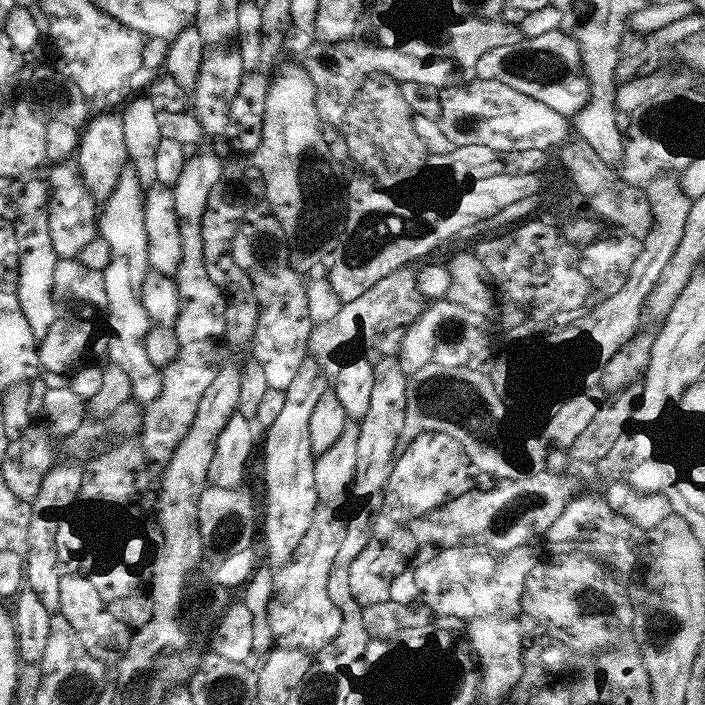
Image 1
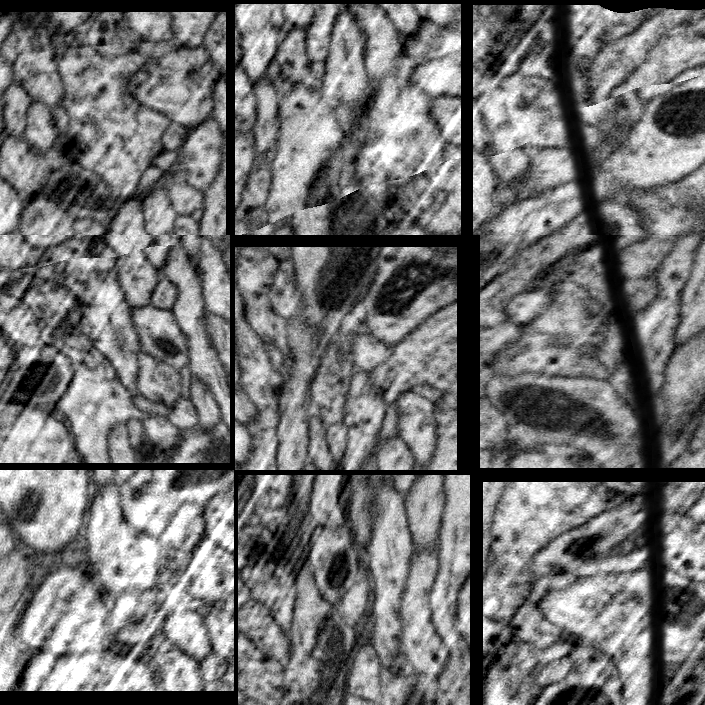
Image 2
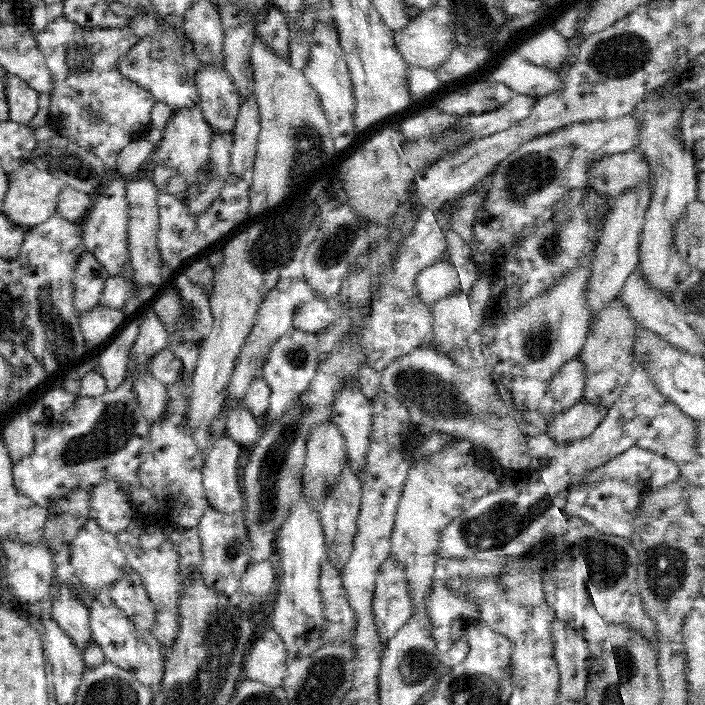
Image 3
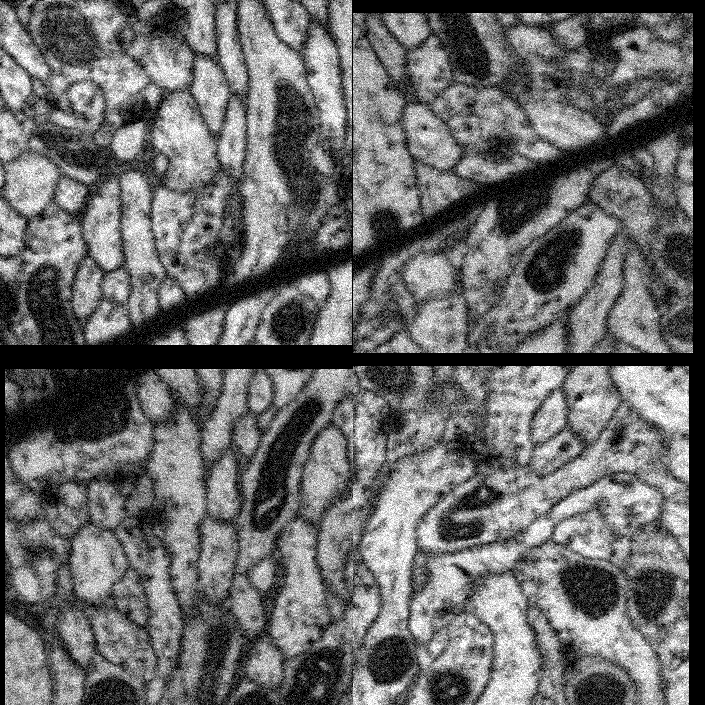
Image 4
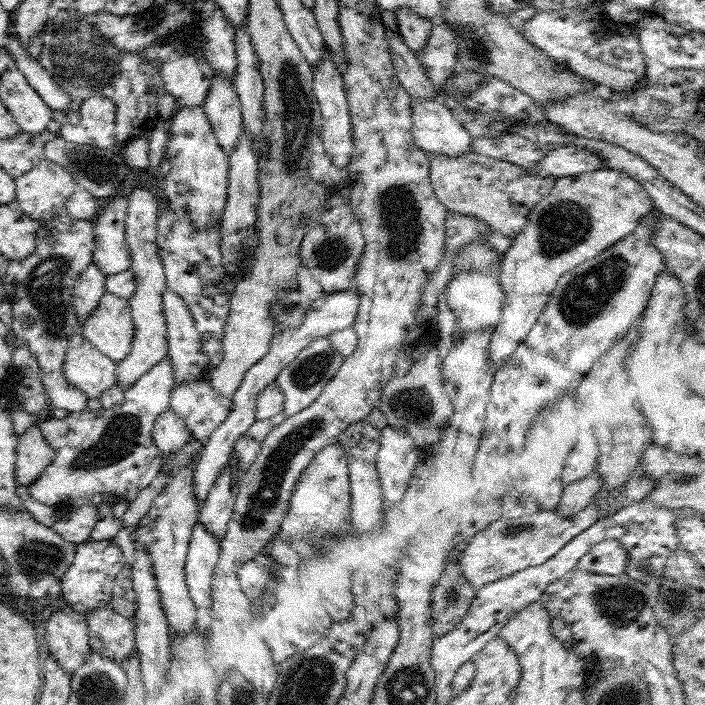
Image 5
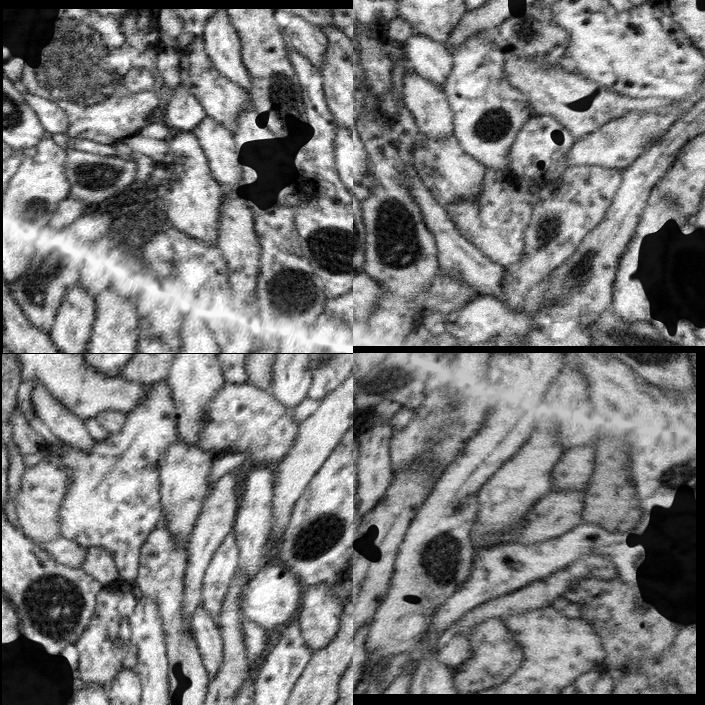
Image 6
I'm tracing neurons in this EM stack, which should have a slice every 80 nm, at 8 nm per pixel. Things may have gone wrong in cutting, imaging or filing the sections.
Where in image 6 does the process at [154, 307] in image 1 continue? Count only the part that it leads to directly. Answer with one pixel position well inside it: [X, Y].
[113, 502]

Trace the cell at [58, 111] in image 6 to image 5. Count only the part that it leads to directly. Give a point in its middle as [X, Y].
[39, 79]

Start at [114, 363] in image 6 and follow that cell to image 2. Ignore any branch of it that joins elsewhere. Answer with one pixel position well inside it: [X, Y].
[162, 339]

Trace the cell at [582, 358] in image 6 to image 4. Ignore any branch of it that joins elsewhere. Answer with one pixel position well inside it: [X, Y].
[664, 396]

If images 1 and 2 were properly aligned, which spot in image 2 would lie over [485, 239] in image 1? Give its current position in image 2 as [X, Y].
[569, 252]

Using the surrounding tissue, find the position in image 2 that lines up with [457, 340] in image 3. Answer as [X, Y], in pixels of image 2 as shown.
[568, 356]

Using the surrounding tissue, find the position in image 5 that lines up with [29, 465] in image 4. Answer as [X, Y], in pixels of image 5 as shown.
[40, 493]

